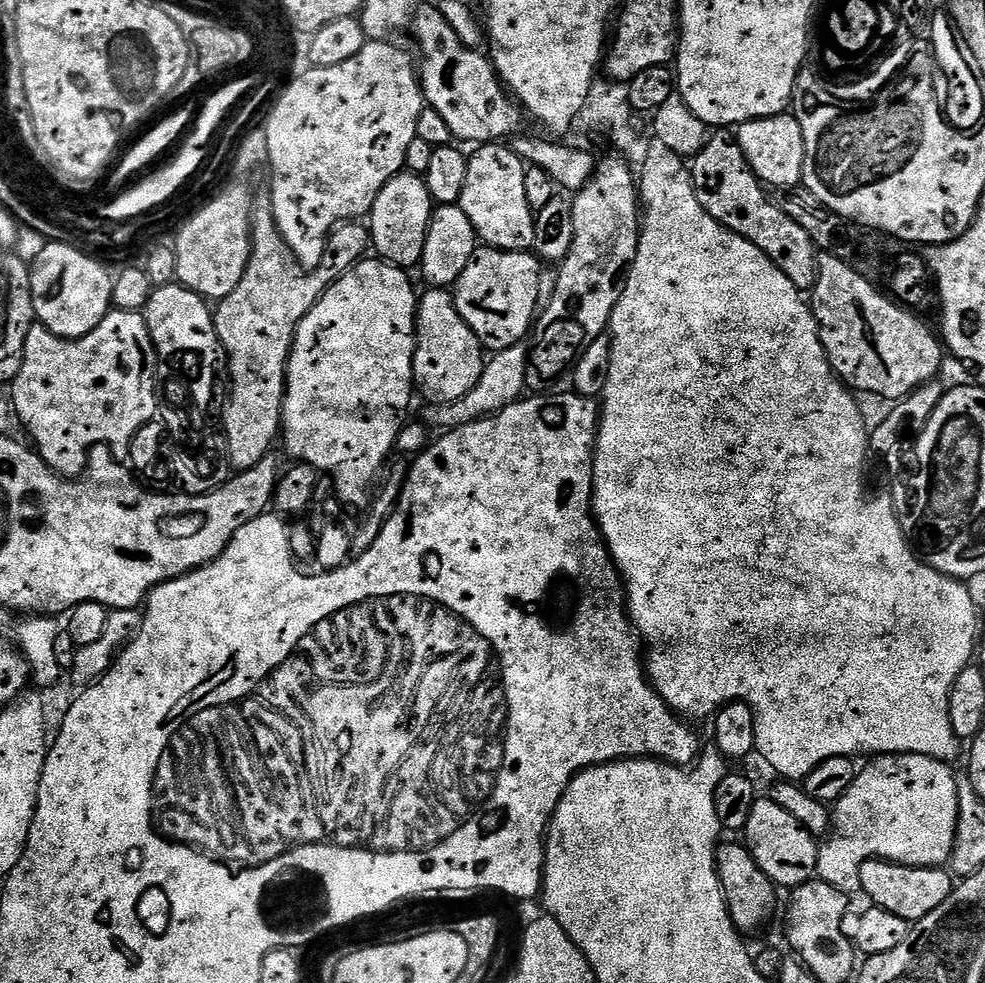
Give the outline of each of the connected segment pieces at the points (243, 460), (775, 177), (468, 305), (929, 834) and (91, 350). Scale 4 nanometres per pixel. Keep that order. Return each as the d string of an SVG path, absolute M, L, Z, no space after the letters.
M264 198L264 200L257 199L255 201L252 210L252 253L248 259L246 270L242 274L242 282L238 282L236 289L234 289L226 299L219 301L214 308L216 333L220 339L220 347L224 349L226 363L228 365L228 374L230 377L230 399L222 412L222 416L224 415L224 428L222 428L222 434L228 439L228 461L232 463L233 469L235 469L236 472L245 472L246 470L250 470L250 466L258 466L258 462L262 462L262 458L266 458L273 451L272 443L274 443L275 440L277 443L278 437L282 432L282 419L284 417L284 384L288 380L288 354L292 351L292 340L296 336L296 327L300 324L300 319L302 319L305 314L315 306L316 299L322 295L325 288L327 288L332 281L337 280L342 273L347 272L348 269L360 263L362 257L367 253L364 251L369 251L370 232L365 225L364 228L362 225L363 223L360 222L345 222L341 224L340 227L335 229L335 231L328 237L328 247L324 254L322 266L315 269L314 274L300 274L304 276L296 277L297 269L294 267L294 261L288 251L286 242L282 238L282 234L278 230L278 226L274 222L271 199Z
M781 114L761 120L748 120L739 125L735 132L736 145L742 150L746 162L752 167L752 173L761 185L769 189L801 187L806 162L806 142L802 138L802 126L798 126L795 115Z
M487 246L477 247L466 270L462 270L456 280L454 299L458 314L462 314L485 349L493 353L501 352L504 348L521 343L533 331L542 304L541 271L541 261L531 251L503 252Z
M890 754L889 756L877 756L869 759L868 764L859 769L854 778L854 782L842 794L831 809L832 826L826 839L819 845L818 866L816 876L825 880L830 886L834 886L838 891L845 894L860 892L860 871L868 860L888 860L892 864L901 864L911 868L944 868L951 861L954 842L956 841L956 827L958 826L958 806L960 805L960 785L961 781L956 780L952 773L953 765L943 760L935 760L922 754Z
M109 311L107 316L86 334L77 340L63 340L60 336L55 336L43 324L33 323L30 334L26 334L26 350L22 358L22 370L18 370L16 379L10 385L10 404L14 409L14 416L24 423L24 428L28 431L27 439L34 445L35 451L46 461L50 467L65 478L79 478L88 470L88 453L91 452L95 444L107 444L117 457L124 458L128 455L128 445L131 444L134 434L143 424L149 423L158 412L158 385L156 382L156 348L152 344L152 339L148 333L148 324L144 320L143 312L117 312Z

